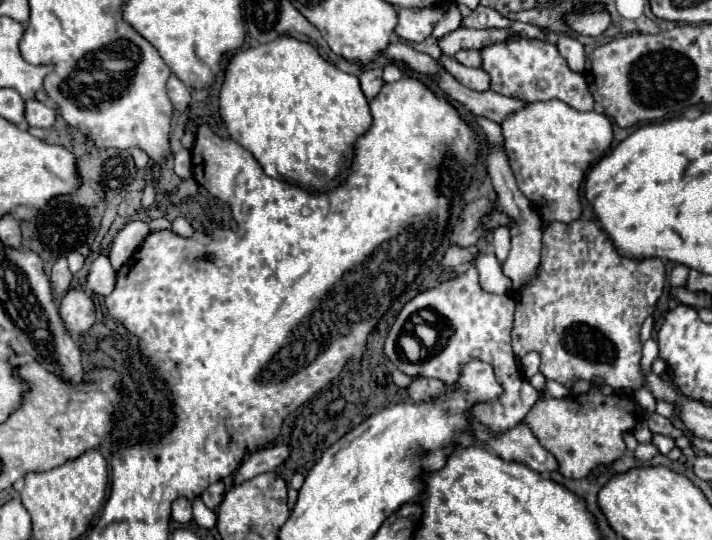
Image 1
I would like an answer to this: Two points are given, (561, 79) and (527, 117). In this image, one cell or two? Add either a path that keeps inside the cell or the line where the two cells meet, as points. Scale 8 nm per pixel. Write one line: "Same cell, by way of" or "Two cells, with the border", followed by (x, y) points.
Two cells, with the border (525, 103), (556, 99), (562, 100), (568, 106), (579, 111), (592, 111), (596, 109)

